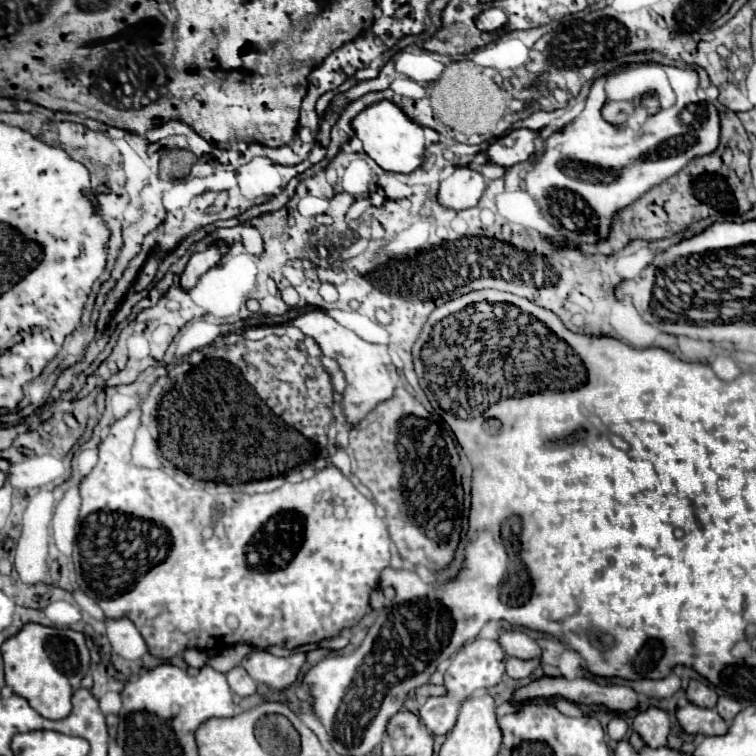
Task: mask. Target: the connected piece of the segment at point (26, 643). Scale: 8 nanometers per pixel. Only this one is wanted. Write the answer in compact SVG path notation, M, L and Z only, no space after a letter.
M34 622L24 624L16 636L4 640L2 658L6 684L12 686L18 696L26 698L38 714L50 720L60 720L70 714L70 696L80 688L80 680L90 666L90 652L84 644L84 634L70 628L50 628Z

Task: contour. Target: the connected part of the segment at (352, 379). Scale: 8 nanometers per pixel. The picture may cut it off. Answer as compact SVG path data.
M320 308L308 310L286 324L300 328L306 336L314 338L316 344L320 346L322 354L338 362L338 366L344 374L344 380L346 380L346 388L342 392L342 414L344 414L348 426L356 426L378 402L384 402L392 396L400 378L398 378L396 366L392 364L392 360L388 356L386 346L362 340L352 330L340 326L334 318L330 318Z

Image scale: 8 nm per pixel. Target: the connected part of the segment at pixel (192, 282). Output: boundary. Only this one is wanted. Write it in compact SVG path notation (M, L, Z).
M220 238L220 240L214 240L214 242L208 244L204 250L194 252L194 254L190 256L184 272L180 274L180 286L182 286L182 290L190 292L190 290L196 286L196 282L198 282L210 268L214 268L228 252L230 252L230 246L228 246L228 242L222 240L222 238Z

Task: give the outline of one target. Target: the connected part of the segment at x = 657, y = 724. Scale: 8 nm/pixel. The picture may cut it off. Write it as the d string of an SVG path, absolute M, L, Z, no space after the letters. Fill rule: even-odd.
M646 708L636 714L634 730L642 736L644 744L648 744L652 748L664 746L668 734L670 734L670 718L660 708Z

